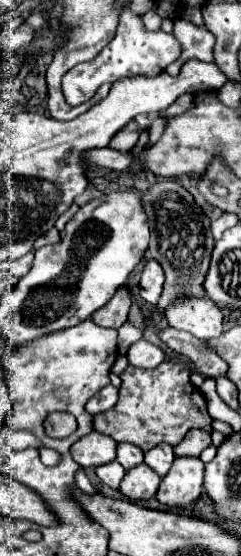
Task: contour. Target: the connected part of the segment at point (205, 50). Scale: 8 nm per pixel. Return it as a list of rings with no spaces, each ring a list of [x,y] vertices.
[[[183,18],[175,20],[175,38],[181,42],[181,56],[179,60],[167,66],[167,73],[176,73],[176,67],[181,67],[187,60],[197,58],[205,62],[213,62],[213,44],[215,36],[207,28],[199,28]]]

